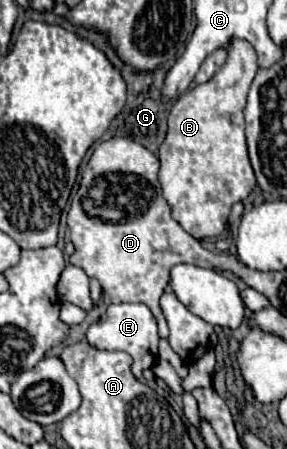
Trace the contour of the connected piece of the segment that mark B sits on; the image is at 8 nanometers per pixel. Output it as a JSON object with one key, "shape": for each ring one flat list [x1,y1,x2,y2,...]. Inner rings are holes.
{"shape":[[234,39,228,47,226,65,214,75,212,81,196,85,186,91,170,109,168,115,168,135,160,145,160,185,162,195,172,207,172,217,188,231,194,239,202,241,206,237,220,237,228,227,230,209,234,203,244,201,250,191,256,187,254,171,250,167,246,137,244,137,244,107,250,83,258,71,256,53,248,41]]}

